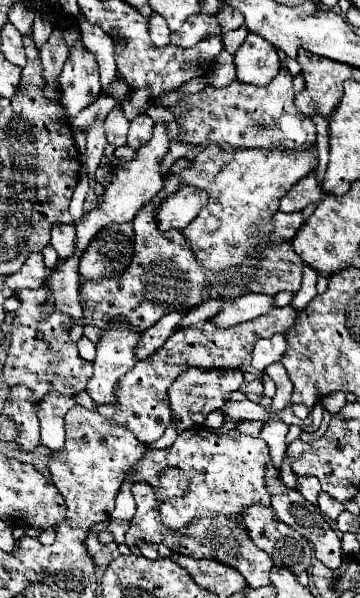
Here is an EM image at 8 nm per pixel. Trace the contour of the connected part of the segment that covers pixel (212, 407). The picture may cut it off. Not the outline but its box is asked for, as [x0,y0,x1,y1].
[169,369,243,431]

